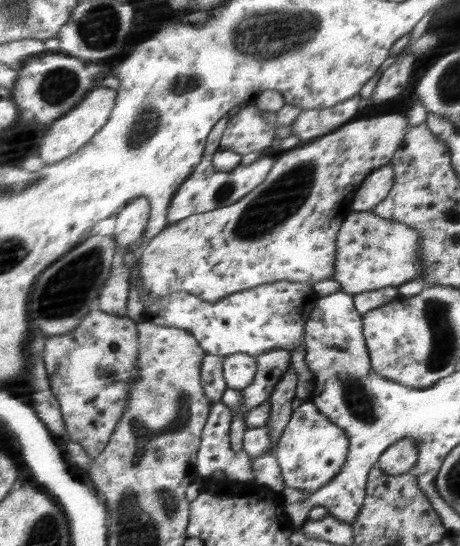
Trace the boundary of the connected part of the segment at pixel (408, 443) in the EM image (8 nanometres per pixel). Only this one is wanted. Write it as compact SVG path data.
M406 437L392 443L382 453L381 459L376 463L376 466L390 475L408 474L416 465L420 453L421 449L418 448L418 443L414 443L412 437Z

